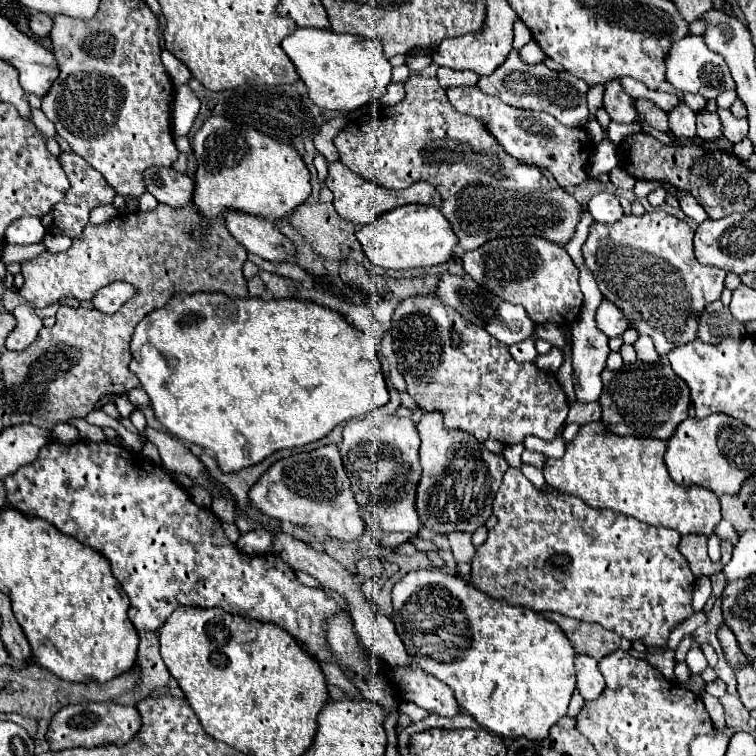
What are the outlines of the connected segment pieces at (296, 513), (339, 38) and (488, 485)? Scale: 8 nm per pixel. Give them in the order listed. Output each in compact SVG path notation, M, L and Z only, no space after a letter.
M326 445L308 453L296 453L286 459L276 461L250 489L248 493L250 501L268 517L278 519L278 521L288 521L292 525L300 527L322 527L326 533L334 539L344 539L344 541L356 541L364 535L366 531L366 521L362 517L362 507L358 505L352 489L350 489L350 477L344 469L340 449L336 445Z
M296 29L282 41L284 53L296 67L298 77L308 89L308 97L322 109L350 113L386 93L392 79L392 65L382 55L378 39L338 35L328 29Z
M424 411L420 423L416 425L422 445L420 445L420 485L416 487L416 511L420 513L420 521L426 529L434 533L450 533L450 531L476 531L486 519L492 515L492 501L502 483L504 471L510 467L502 455L496 455L484 447L482 441L476 441L472 433L444 429L440 411Z

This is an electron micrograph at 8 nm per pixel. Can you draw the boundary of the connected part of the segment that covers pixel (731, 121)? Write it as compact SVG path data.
M718 109L718 115L724 125L724 137L732 143L738 143L746 137L748 133L748 121L746 119L736 119L728 109Z

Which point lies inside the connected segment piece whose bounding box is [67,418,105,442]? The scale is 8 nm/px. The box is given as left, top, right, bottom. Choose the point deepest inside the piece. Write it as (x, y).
(89, 432)

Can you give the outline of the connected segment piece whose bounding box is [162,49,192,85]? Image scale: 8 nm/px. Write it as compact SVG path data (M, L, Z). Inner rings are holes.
M166 49L162 51L162 63L164 63L168 75L172 77L174 85L186 85L186 83L190 81L192 73L188 71L188 67L186 67L182 61L178 61L172 53L168 53Z

